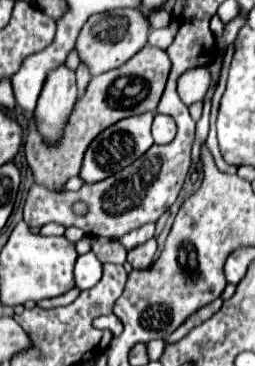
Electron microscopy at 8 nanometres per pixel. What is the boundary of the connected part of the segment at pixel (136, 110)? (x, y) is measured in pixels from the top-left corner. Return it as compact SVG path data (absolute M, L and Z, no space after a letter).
M144 46L136 56L132 56L124 66L104 72L100 76L94 76L86 88L86 94L76 102L74 112L68 120L68 126L64 130L62 142L56 148L44 146L40 134L36 132L34 119L29 121L28 138L26 138L26 160L32 168L34 182L52 190L60 192L64 182L68 178L80 174L80 166L84 160L84 150L88 150L92 138L106 130L108 126L116 124L122 118L134 116L134 114L144 114L148 110L156 110L160 96L166 86L166 78L170 72L170 58L164 50L160 48L150 48Z

